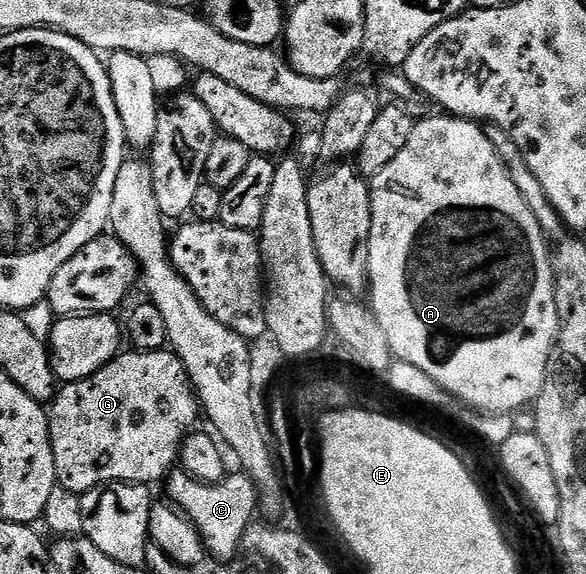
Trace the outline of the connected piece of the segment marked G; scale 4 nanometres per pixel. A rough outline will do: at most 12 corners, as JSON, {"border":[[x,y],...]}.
{"border":[[122,351],[48,406],[57,484],[164,482],[199,402]]}

